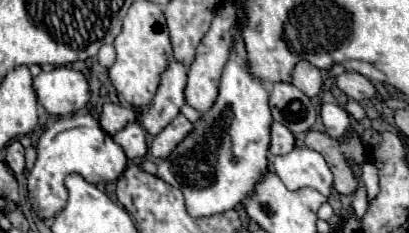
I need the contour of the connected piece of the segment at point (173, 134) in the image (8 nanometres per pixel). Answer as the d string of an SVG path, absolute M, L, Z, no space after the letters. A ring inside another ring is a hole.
M181 113L153 139L151 143L151 155L153 157L167 157L177 143L181 143L181 139L185 139L185 135L189 135L189 131L193 131L193 123L189 123Z

